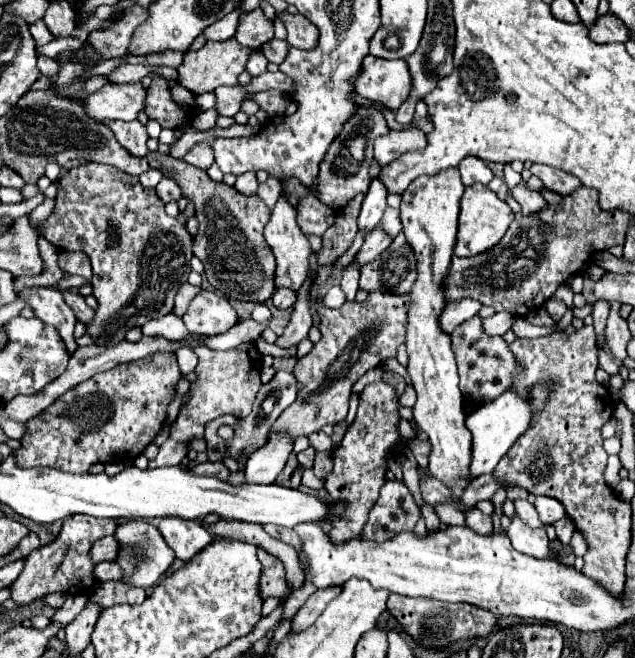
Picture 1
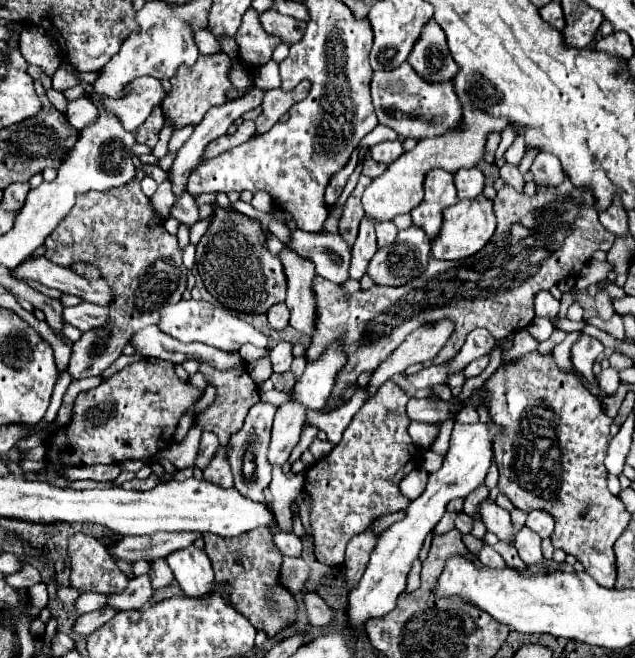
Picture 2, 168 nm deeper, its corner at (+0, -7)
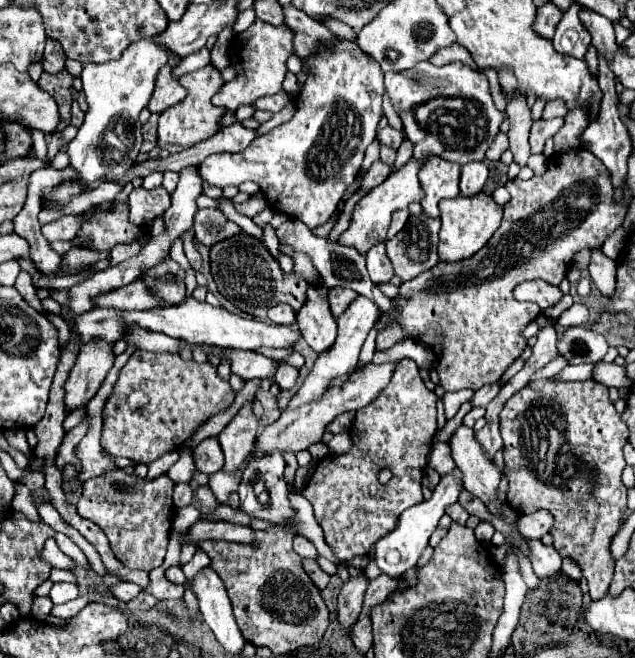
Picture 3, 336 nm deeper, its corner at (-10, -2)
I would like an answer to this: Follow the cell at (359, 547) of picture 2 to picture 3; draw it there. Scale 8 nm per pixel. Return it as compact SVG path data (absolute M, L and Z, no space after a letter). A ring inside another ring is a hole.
M361 574L361 576L345 582L345 586L341 588L339 598L337 598L339 600L337 602L337 620L341 624L341 630L349 630L357 622L367 586L369 586L369 580L365 574Z

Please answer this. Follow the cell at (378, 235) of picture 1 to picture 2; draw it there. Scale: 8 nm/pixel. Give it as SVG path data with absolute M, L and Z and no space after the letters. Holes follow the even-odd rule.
M391 221L379 223L375 229L377 229L377 247L387 247L397 237L397 229Z

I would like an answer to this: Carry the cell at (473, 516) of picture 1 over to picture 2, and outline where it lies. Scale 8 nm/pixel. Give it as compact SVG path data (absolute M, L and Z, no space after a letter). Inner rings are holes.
M461 513L461 515L457 515L457 519L455 519L455 527L457 527L461 533L471 533L471 531L473 531L473 523L475 523L475 519L473 519L471 515L467 515L467 513Z

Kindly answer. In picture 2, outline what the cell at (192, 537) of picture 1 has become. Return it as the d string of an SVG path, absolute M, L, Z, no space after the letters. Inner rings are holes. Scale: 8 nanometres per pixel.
M189 545L185 549L169 553L167 563L173 569L173 575L185 595L205 597L211 591L215 575L205 549Z

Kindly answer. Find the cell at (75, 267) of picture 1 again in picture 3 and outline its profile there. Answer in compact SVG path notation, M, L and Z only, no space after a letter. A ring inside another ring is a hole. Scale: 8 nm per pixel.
M129 242L129 244L117 244L113 250L111 250L111 264L119 264L131 256L135 256L137 252L141 250L141 242Z

